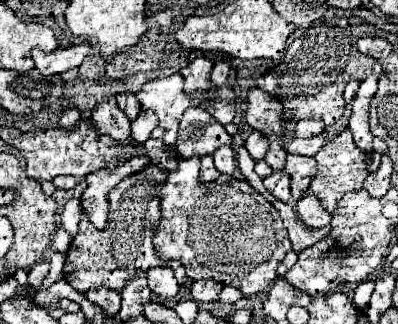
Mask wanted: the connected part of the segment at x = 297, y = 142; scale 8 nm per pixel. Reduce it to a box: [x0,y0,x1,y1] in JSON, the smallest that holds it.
[286,136,326,156]

